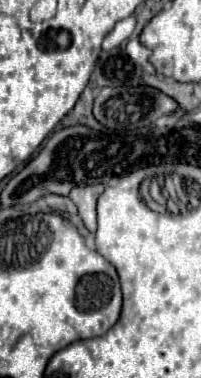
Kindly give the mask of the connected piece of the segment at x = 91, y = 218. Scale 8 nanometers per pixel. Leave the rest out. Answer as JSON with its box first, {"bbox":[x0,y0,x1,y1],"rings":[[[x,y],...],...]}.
{"bbox":[69,184,103,234],"rings":[[[91,184],[91,186],[77,186],[69,192],[69,198],[73,200],[73,204],[79,210],[79,216],[85,224],[85,228],[95,234],[97,228],[97,214],[95,214],[95,206],[97,206],[97,198],[103,192],[101,184]]]}

